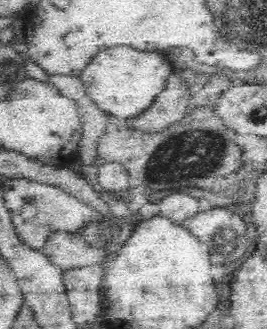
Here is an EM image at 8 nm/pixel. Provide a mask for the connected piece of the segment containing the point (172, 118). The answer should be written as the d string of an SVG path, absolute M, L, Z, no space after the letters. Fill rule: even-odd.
M172 74L162 90L155 98L155 102L137 118L125 120L125 124L145 131L157 132L169 128L171 124L181 120L189 110L189 85L187 80Z

